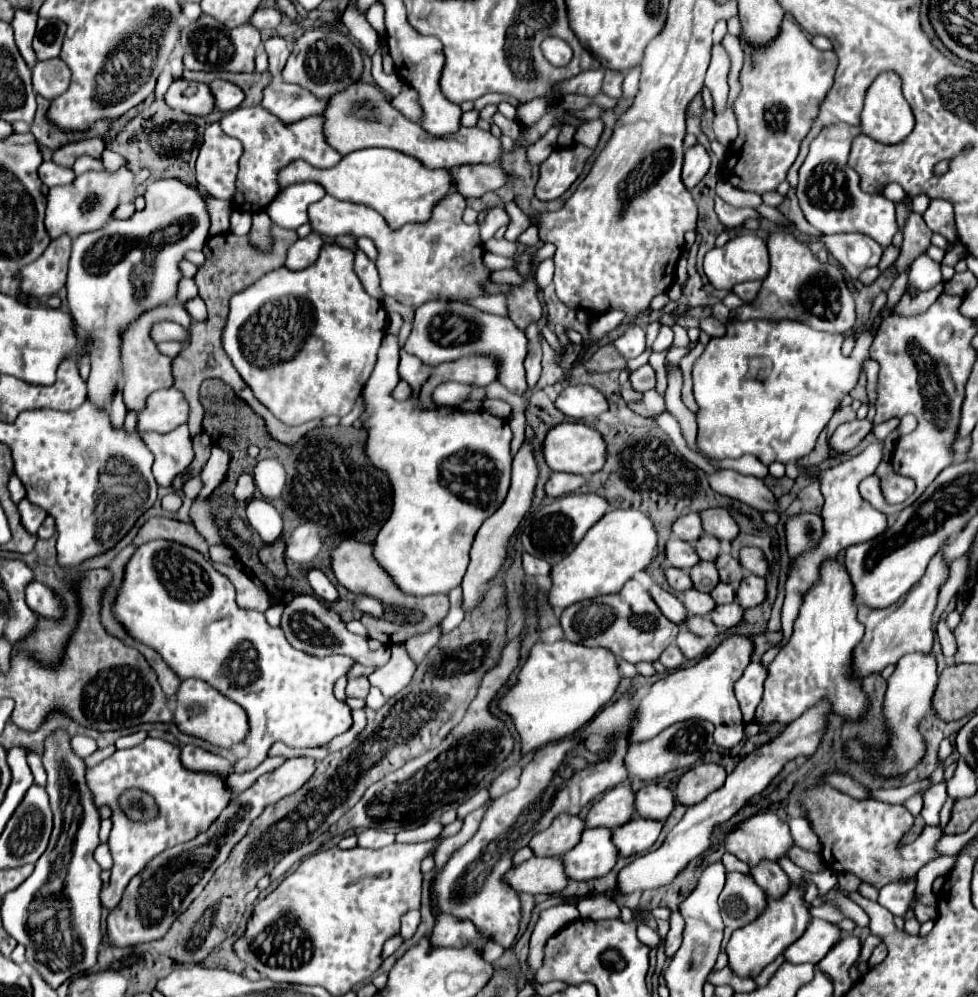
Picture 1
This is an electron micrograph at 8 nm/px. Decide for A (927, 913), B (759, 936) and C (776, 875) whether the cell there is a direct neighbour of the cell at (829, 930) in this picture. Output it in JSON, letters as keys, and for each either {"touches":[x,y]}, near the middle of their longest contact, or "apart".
{"A":"apart","B":{"touches":[798,937]},"C":"apart"}

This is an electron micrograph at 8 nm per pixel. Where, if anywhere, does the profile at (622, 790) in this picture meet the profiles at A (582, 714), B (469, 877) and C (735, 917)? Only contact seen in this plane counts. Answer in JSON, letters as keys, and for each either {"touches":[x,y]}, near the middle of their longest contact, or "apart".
{"A":"apart","B":{"touches":[609,788]},"C":"apart"}

